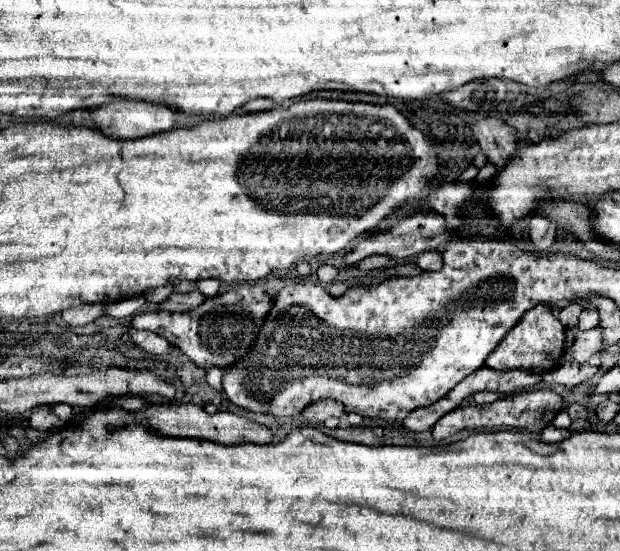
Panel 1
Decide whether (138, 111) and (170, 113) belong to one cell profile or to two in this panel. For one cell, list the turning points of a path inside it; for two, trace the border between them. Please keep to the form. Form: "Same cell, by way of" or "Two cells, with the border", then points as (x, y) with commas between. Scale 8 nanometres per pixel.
Same cell, by way of (159, 124)

